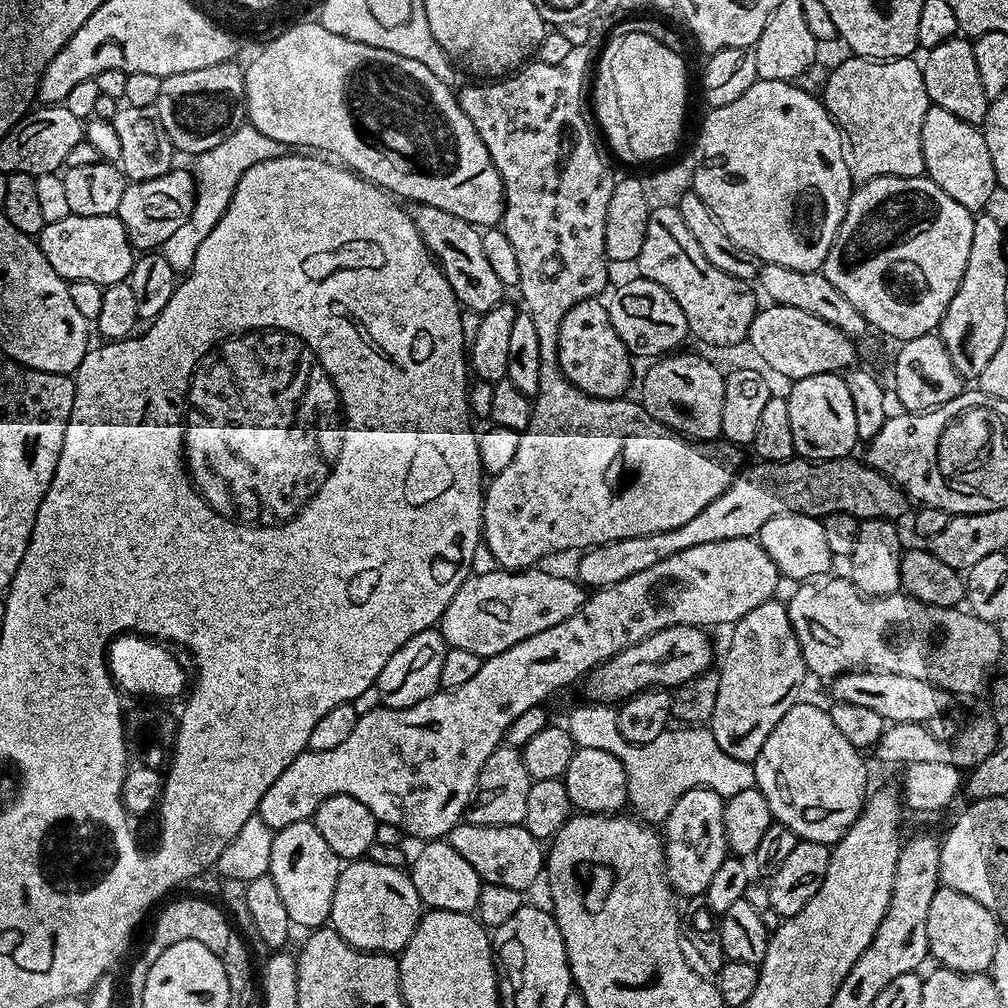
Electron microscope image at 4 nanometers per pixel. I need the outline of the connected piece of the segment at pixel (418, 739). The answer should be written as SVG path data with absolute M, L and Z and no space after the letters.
M743 536L742 538L723 540L722 542L706 542L702 546L690 546L690 550L682 550L678 554L670 554L670 558L662 558L662 562L654 562L654 566L650 566L646 570L638 570L638 574L630 574L630 578L622 578L622 582L611 584L608 588L593 591L585 599L584 605L580 607L580 610L570 614L570 618L566 618L566 622L558 622L558 626L550 626L550 630L542 630L542 634L534 634L530 638L510 646L510 650L502 650L502 654L487 657L481 663L478 674L474 674L474 678L470 678L470 682L465 682L464 685L457 688L437 690L434 695L427 696L422 702L418 702L409 708L385 708L379 706L373 709L372 712L361 715L360 721L356 723L354 730L350 733L350 738L346 738L346 742L341 742L339 746L334 746L334 750L322 750L321 752L305 750L301 752L300 755L294 758L294 762L290 762L290 766L286 766L286 770L282 770L282 774L278 774L274 786L270 786L270 790L266 790L266 794L262 794L258 814L266 822L266 826L270 826L275 830L290 826L294 822L312 820L316 815L318 806L326 798L331 796L349 796L358 802L362 802L362 806L366 806L366 810L370 810L370 814L374 814L377 822L389 823L391 826L400 828L404 836L417 836L425 842L447 837L449 830L454 825L461 823L464 809L471 802L472 795L476 793L478 770L482 770L482 765L486 763L486 758L490 758L490 754L494 754L494 750L504 744L506 730L512 725L514 718L518 718L518 714L526 714L526 710L543 705L545 703L543 700L551 692L556 692L559 688L564 688L567 684L574 683L579 676L580 679L587 677L588 673L593 668L597 668L599 664L605 664L622 650L642 642L658 630L666 630L673 626L735 624L737 620L742 619L746 614L750 614L750 610L754 610L754 606L762 606L762 602L773 599L777 595L776 587L780 583L782 583L782 577L778 566L774 566L770 554L766 554L766 550L762 550L760 541L756 538Z

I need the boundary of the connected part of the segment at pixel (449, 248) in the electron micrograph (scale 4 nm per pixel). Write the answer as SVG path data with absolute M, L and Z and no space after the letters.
M413 203L408 208L408 216L414 222L422 242L444 271L446 282L450 282L461 309L483 314L501 304L505 299L506 289L498 274L494 274L490 261L486 259L482 247L482 232L477 225L457 218L447 210L438 210L438 206L418 203Z

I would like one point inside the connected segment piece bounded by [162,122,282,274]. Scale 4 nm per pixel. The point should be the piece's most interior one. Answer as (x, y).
(218, 172)

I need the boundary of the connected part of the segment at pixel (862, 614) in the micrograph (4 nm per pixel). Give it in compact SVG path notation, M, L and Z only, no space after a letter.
M832 579L801 583L792 600L787 601L790 622L802 650L805 669L813 677L835 678L844 672L871 670L906 674L906 678L922 678L922 682L936 684L957 697L972 696L983 690L988 672L995 670L996 663L1000 660L1000 651L1004 648L1004 640L995 623L987 624L985 620L960 606L943 608L918 602L918 598L905 596L903 591L869 598L862 596L851 580Z

